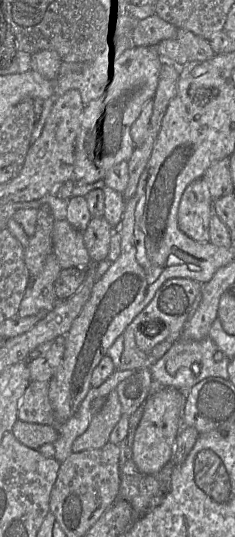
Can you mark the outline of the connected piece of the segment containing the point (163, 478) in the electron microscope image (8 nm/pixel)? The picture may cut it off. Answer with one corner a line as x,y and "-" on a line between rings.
144,405
129,416
129,429
127,436
121,441
120,446
120,488
119,498
126,500
133,508
135,519
143,516
154,507
158,506
171,489
172,473
176,466
172,459
157,473
145,474
135,465
132,460
134,437
137,427
144,413

